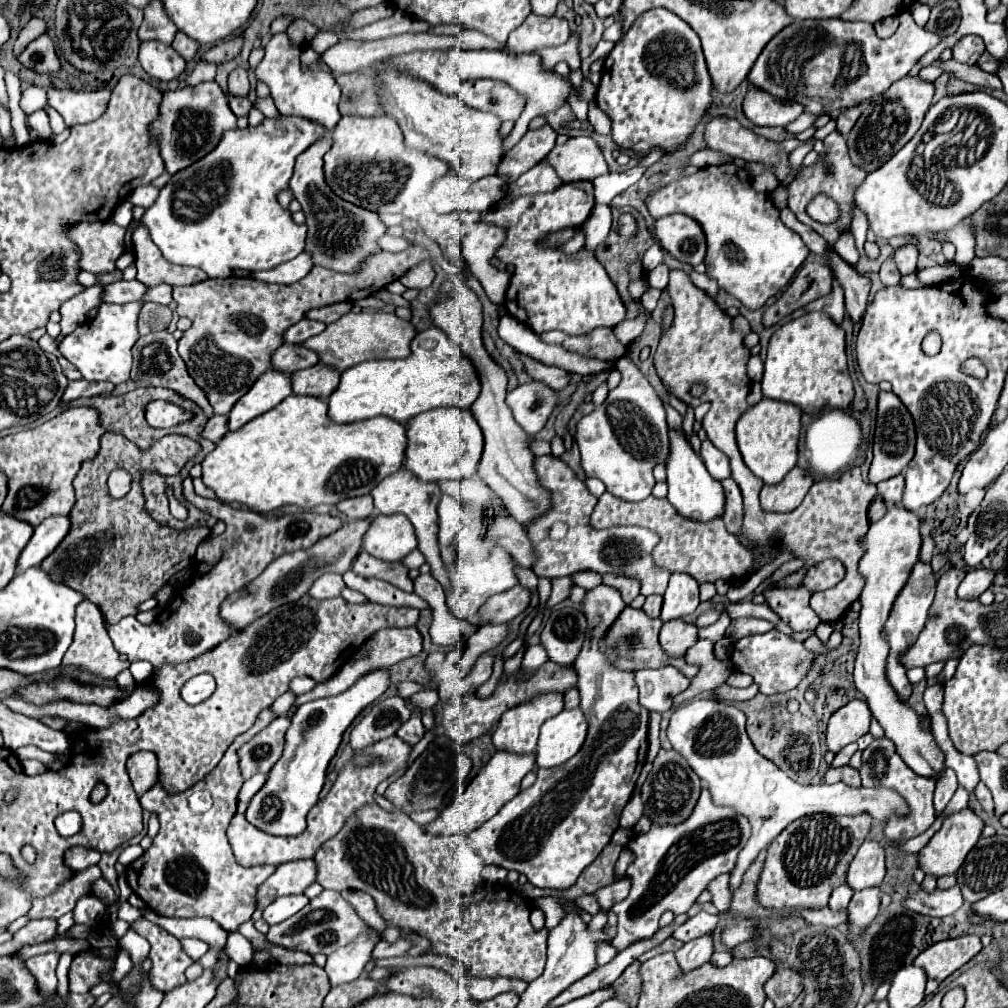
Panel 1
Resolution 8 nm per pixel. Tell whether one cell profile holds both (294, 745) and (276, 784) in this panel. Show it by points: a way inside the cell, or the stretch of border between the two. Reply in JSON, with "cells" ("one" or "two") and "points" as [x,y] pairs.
{"cells":"one","points":[[280,765]]}

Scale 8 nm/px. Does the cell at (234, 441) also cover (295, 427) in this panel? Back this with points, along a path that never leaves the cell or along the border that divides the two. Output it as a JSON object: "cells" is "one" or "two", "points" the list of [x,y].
{"cells":"one","points":[[274,434],[285,438]]}

